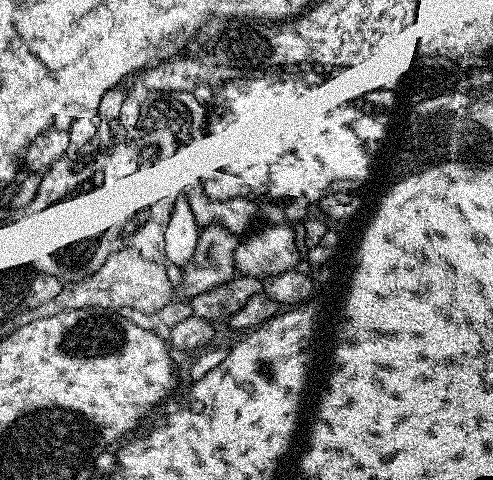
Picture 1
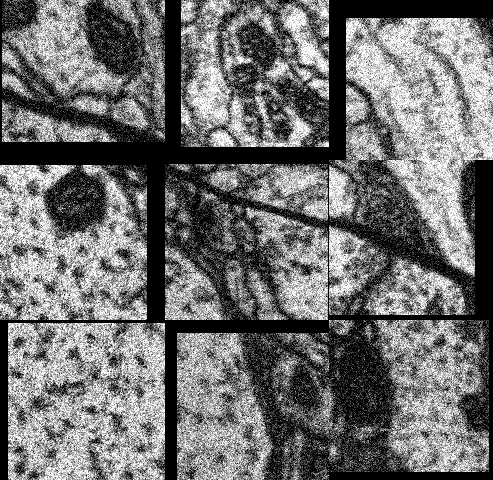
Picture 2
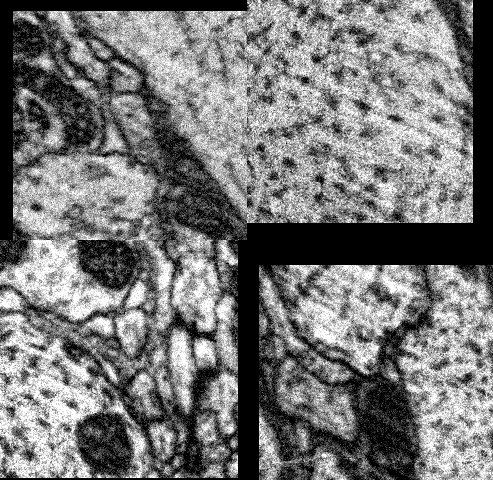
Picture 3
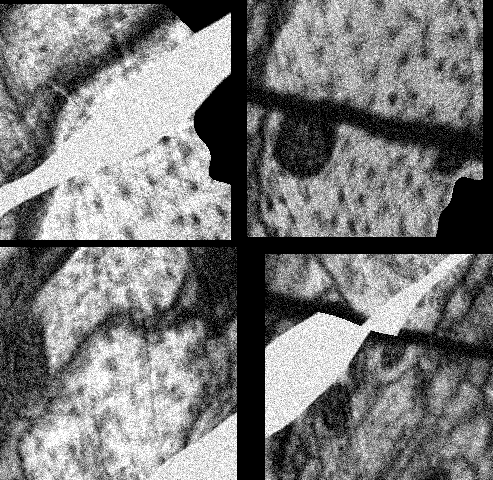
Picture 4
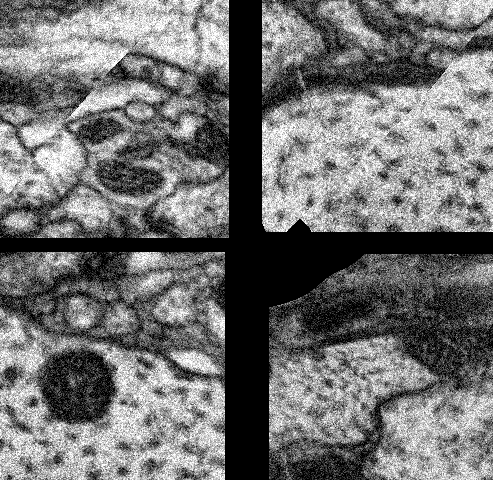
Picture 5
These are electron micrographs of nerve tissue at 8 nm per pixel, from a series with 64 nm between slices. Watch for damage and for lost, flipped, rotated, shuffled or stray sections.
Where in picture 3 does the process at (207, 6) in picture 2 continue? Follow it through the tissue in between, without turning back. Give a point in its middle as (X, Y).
(196, 285)

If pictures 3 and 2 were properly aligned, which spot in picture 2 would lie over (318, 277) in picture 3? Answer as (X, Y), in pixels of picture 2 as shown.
(301, 252)

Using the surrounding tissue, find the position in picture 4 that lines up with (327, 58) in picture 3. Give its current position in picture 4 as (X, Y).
(365, 99)

